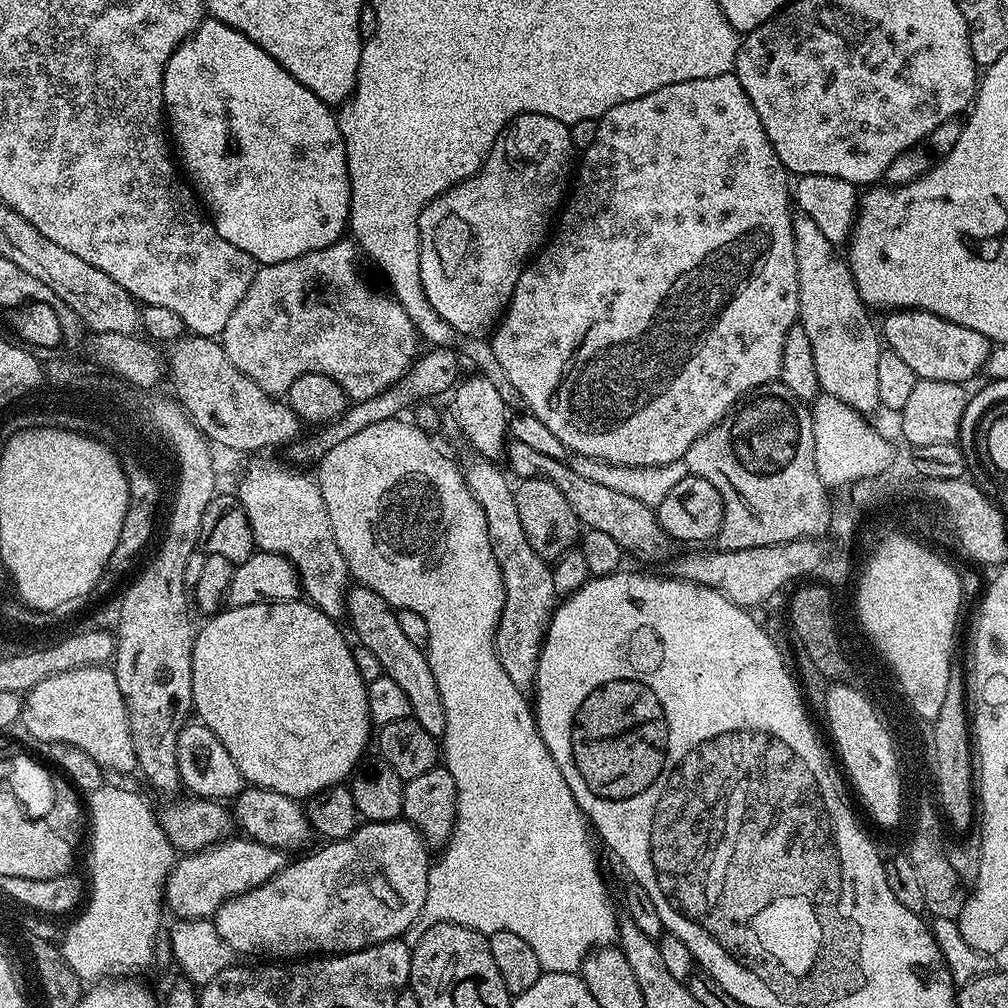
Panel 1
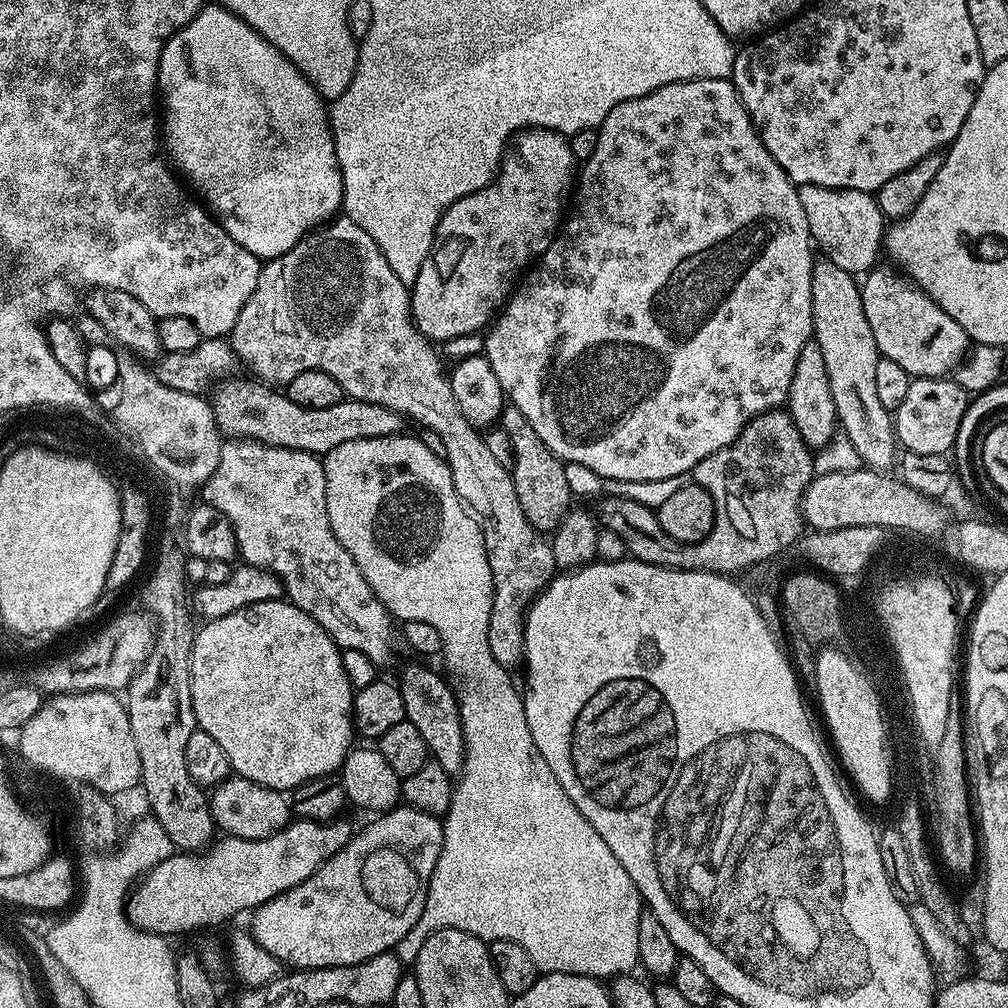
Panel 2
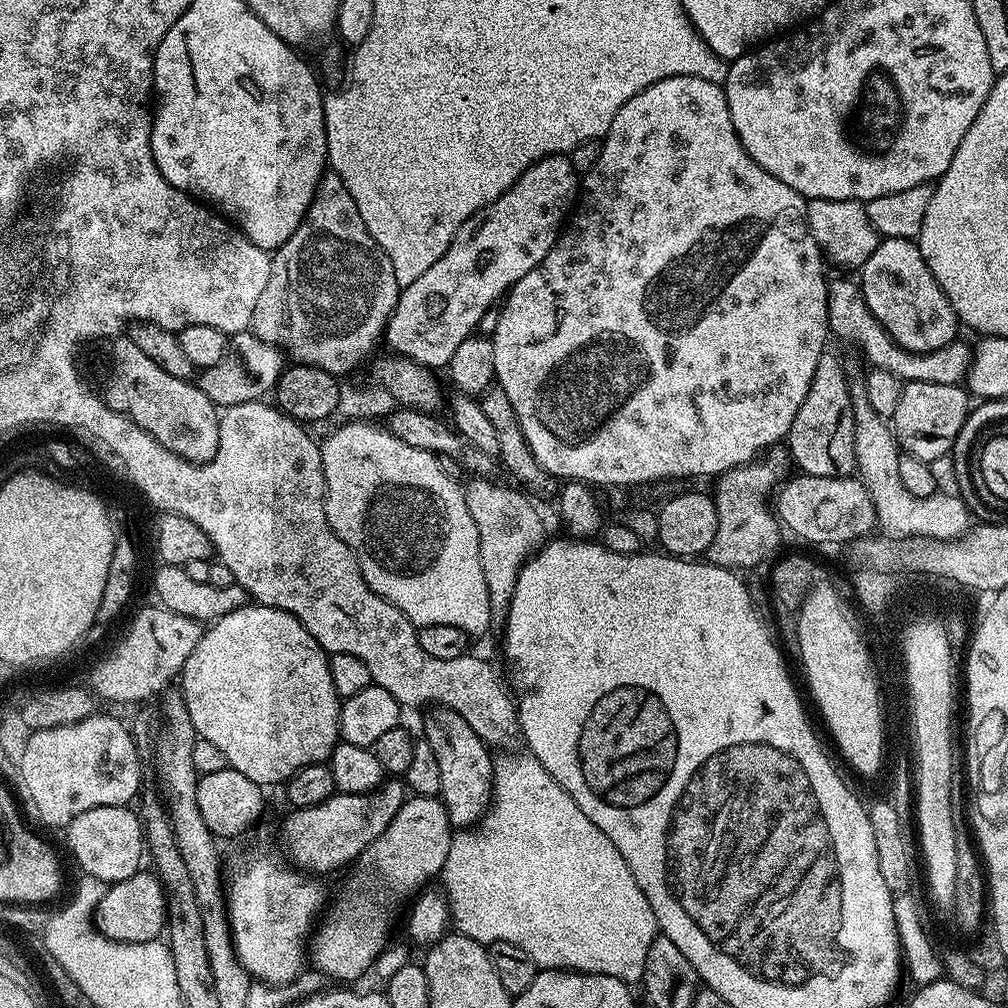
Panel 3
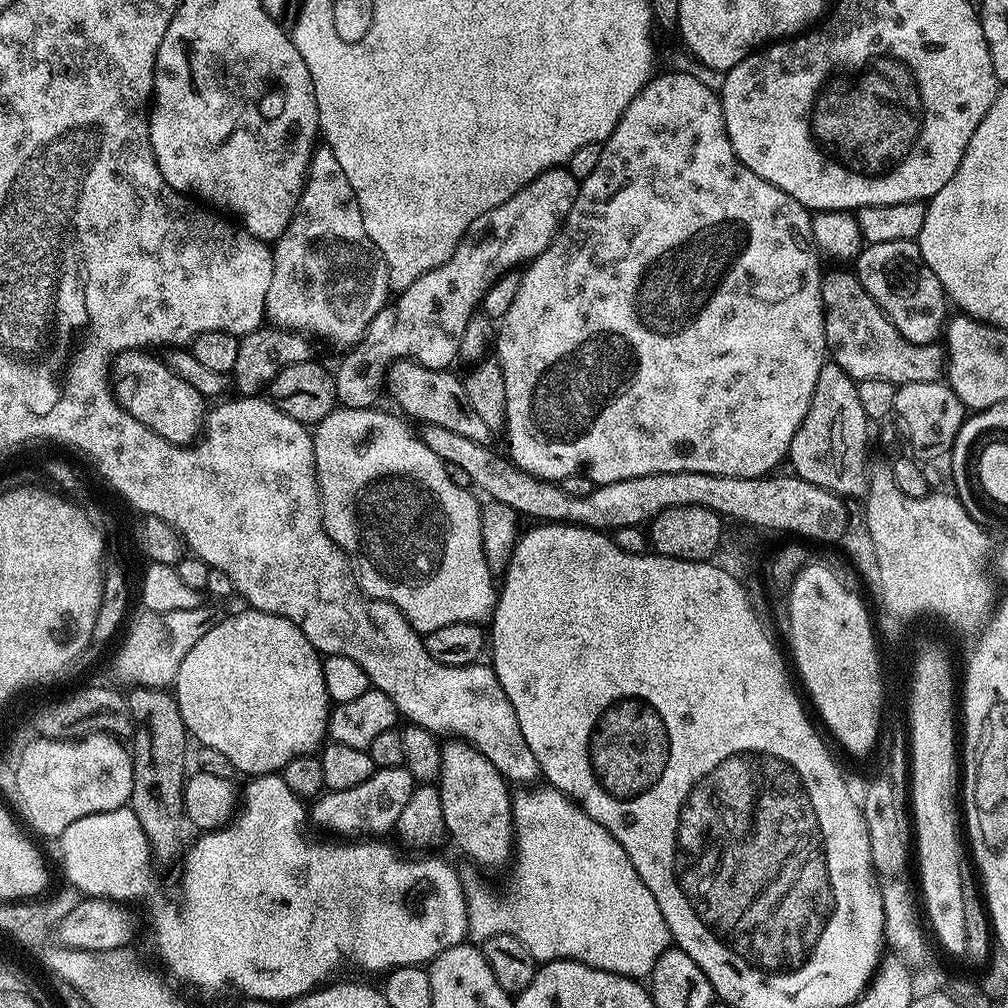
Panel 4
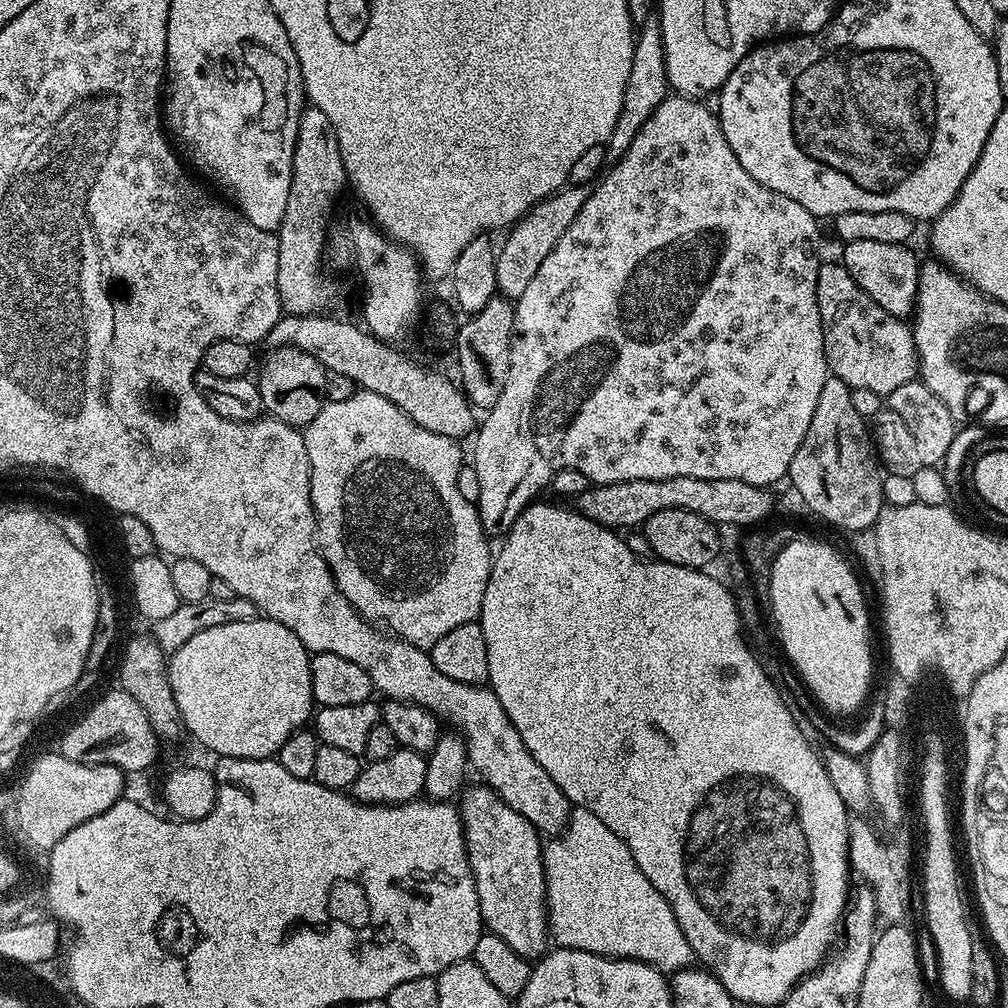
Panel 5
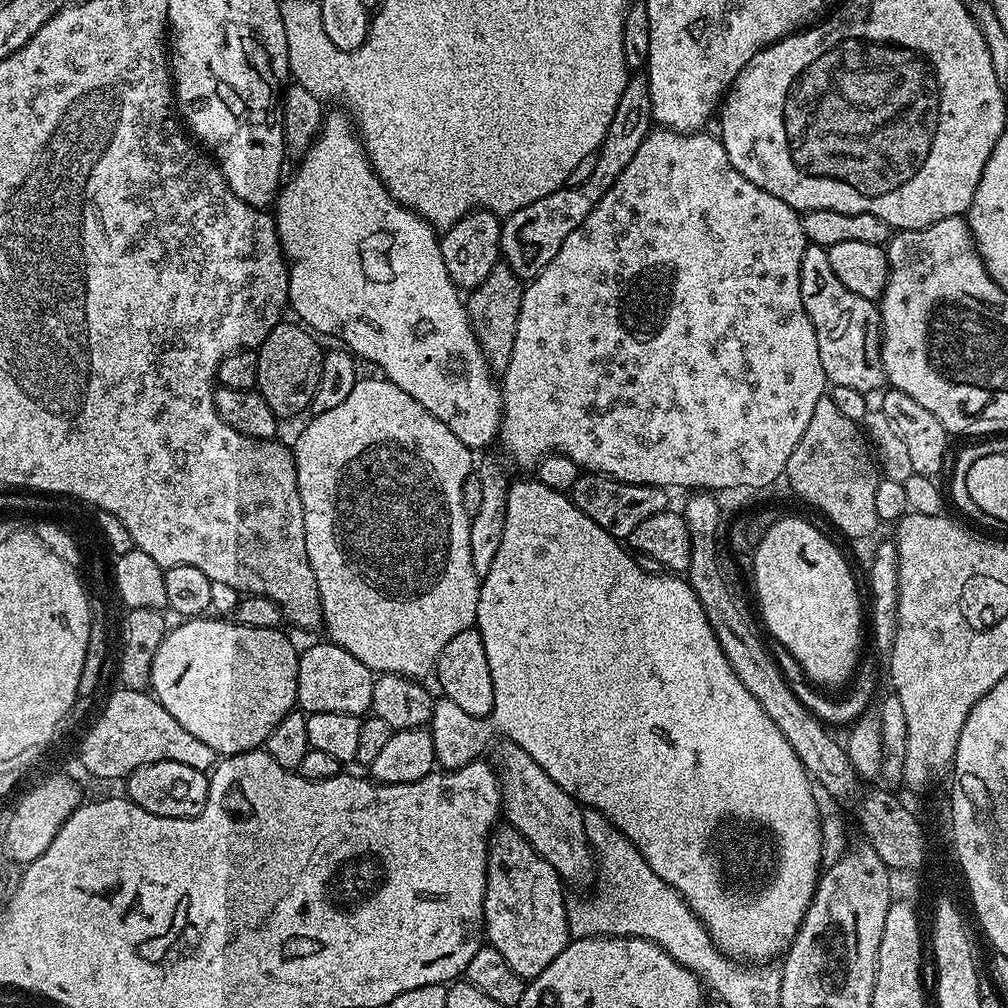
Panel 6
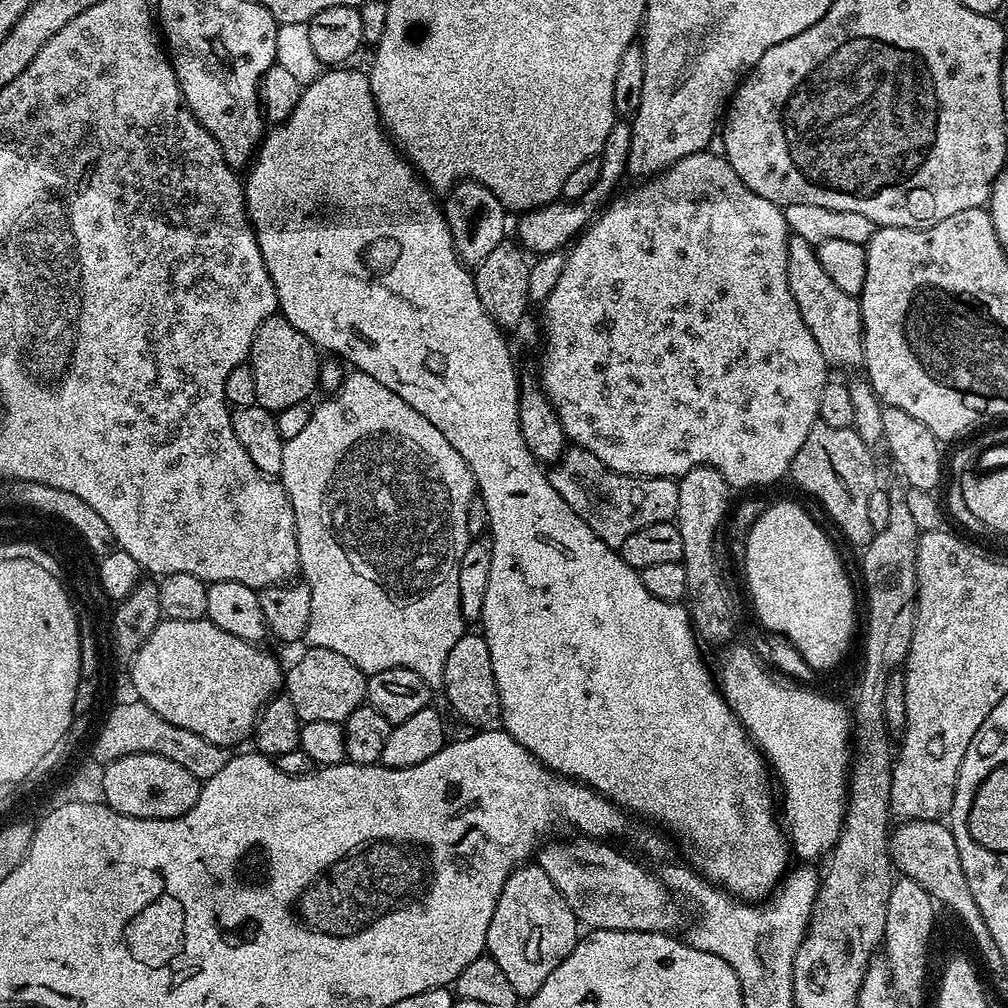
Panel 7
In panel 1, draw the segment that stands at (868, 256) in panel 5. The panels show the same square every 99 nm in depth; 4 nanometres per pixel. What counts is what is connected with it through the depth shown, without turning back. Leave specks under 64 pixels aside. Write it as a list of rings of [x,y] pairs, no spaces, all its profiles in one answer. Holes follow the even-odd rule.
[[[916,308],[907,310],[892,310],[887,313],[888,316],[882,320],[882,340],[885,345],[898,358],[903,358],[910,370],[921,380],[945,380],[955,384],[964,384],[968,382],[971,376],[980,376],[984,371],[984,363],[990,353],[993,345],[978,330],[970,330],[966,326],[958,326],[954,322],[944,320],[940,316],[935,316],[929,312],[920,312]]]

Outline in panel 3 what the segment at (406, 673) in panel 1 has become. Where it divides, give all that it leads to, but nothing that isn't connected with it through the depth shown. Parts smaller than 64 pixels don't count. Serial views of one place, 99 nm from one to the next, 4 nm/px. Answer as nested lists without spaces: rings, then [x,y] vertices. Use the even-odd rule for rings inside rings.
[[[433,707],[432,712],[424,720],[422,739],[430,742],[430,750],[434,750],[434,758],[438,758],[440,774],[439,799],[443,800],[453,825],[464,830],[483,820],[492,802],[492,765],[494,756],[483,738],[474,734],[470,722],[449,708]]]

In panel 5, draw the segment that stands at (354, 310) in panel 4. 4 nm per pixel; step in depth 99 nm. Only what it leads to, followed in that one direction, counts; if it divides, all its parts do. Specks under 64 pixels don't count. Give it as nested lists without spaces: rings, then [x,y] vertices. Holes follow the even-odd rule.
[[[305,107],[298,122],[298,142],[294,146],[290,199],[286,202],[286,214],[276,238],[278,290],[280,306],[285,313],[315,316],[331,309],[328,307],[336,296],[336,288],[324,277],[324,239],[328,236],[332,207],[347,184],[348,175],[330,118],[326,118],[322,110]]]

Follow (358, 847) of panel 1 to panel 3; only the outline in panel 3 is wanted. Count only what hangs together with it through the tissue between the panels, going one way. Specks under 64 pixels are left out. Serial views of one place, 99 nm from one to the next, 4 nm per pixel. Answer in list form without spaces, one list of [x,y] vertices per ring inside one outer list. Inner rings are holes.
[[[409,795],[404,805],[394,814],[394,822],[366,846],[366,850],[355,861],[356,873],[344,884],[344,889],[336,896],[336,901],[327,905],[322,919],[315,925],[310,937],[310,964],[324,976],[333,976],[336,980],[359,981],[366,970],[389,947],[388,924],[396,920],[396,911],[409,898],[415,897],[425,887],[427,880],[435,881],[439,877],[442,866],[446,862],[446,854],[450,854],[450,842],[454,835],[454,825],[443,800],[434,796]]]

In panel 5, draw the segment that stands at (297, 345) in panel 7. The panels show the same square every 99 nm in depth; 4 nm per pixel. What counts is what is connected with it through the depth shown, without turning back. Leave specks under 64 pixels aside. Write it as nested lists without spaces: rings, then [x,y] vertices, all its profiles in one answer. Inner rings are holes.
[[[274,348],[267,354],[258,375],[265,413],[286,422],[291,428],[307,428],[324,409],[330,379],[328,369],[314,358],[314,354],[306,354],[306,350],[298,348]]]

